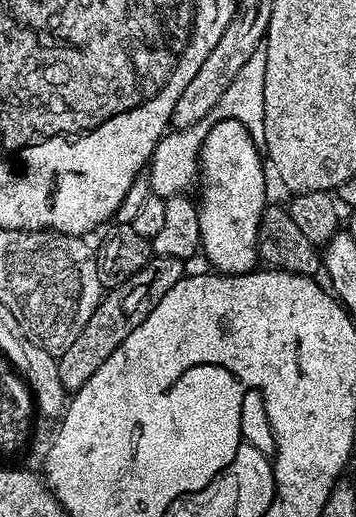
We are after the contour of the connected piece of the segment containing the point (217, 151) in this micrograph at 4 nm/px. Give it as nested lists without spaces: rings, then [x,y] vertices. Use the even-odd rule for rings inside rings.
[[[222,120],[211,125],[209,134],[205,134],[203,145],[199,151],[201,165],[201,184],[203,180],[203,193],[197,196],[199,210],[199,225],[201,226],[202,255],[207,255],[210,267],[220,274],[240,276],[246,272],[256,271],[260,263],[259,258],[259,227],[263,212],[269,203],[267,197],[267,176],[263,173],[265,160],[261,155],[260,145],[236,120]]]

